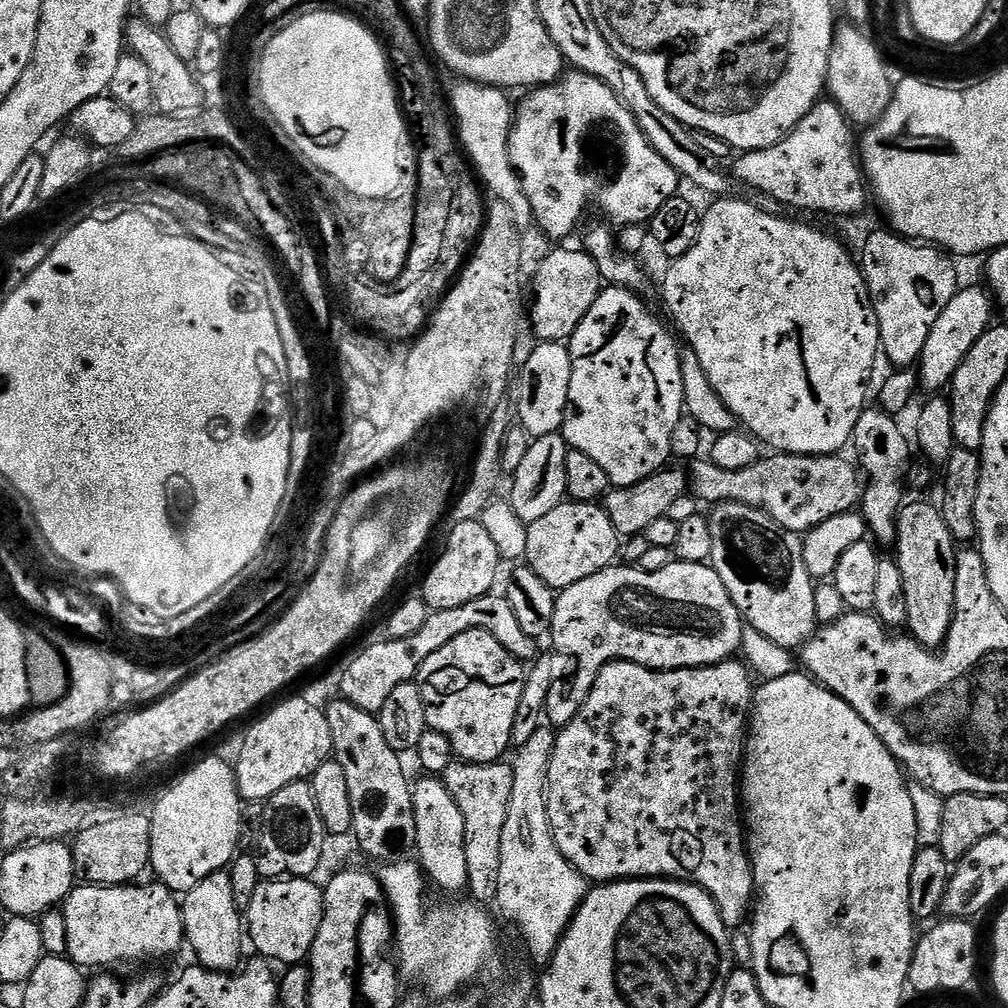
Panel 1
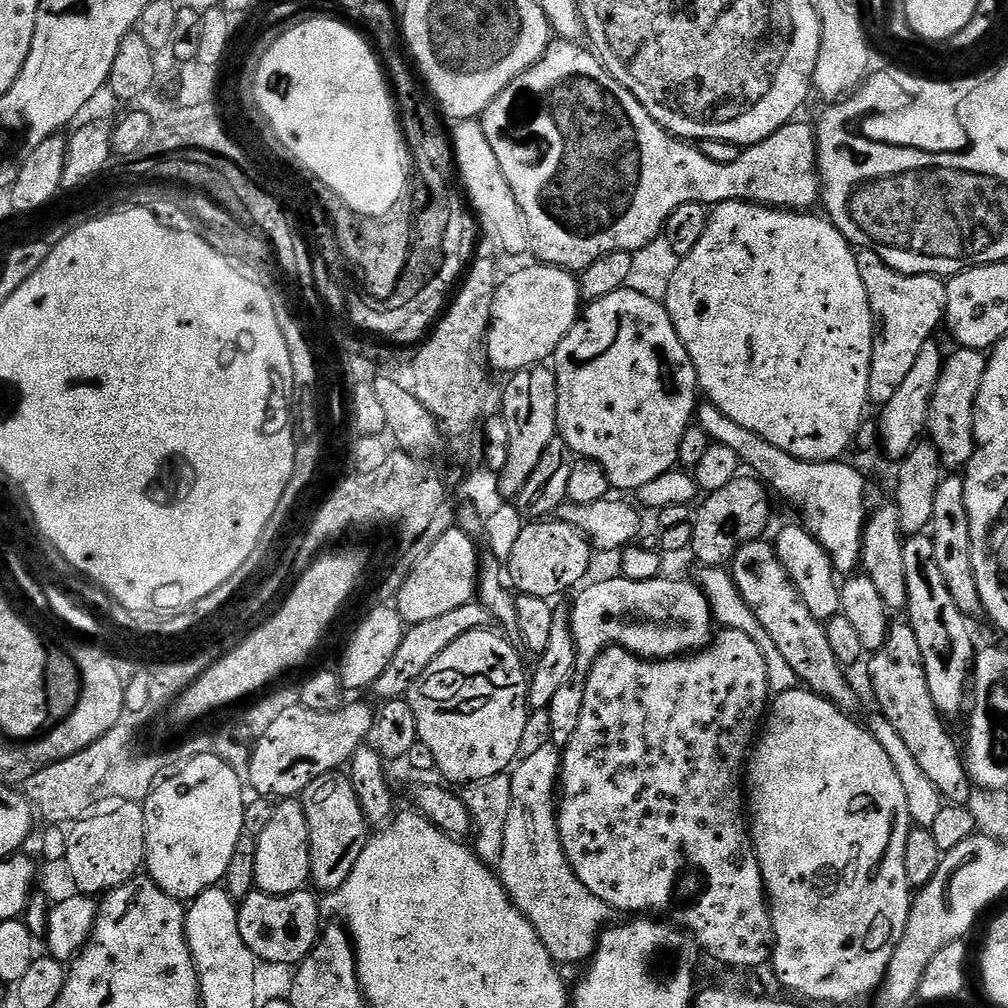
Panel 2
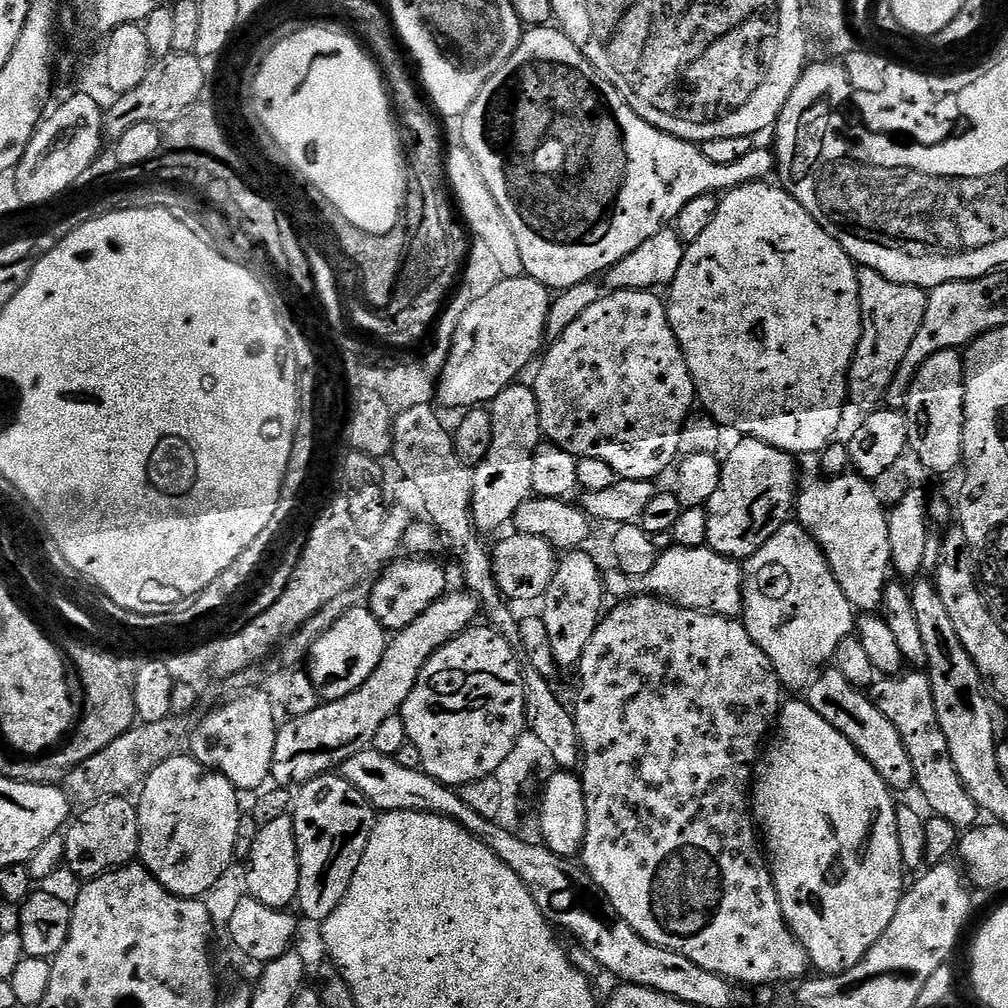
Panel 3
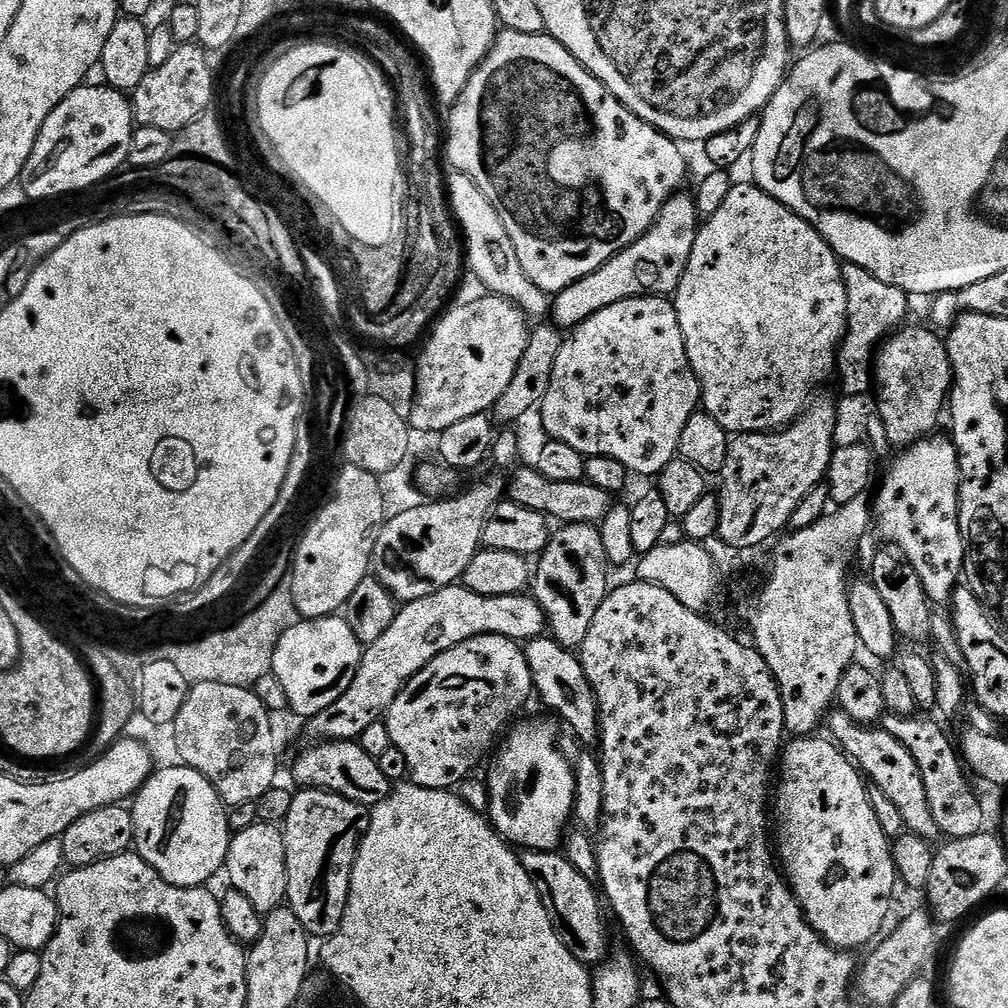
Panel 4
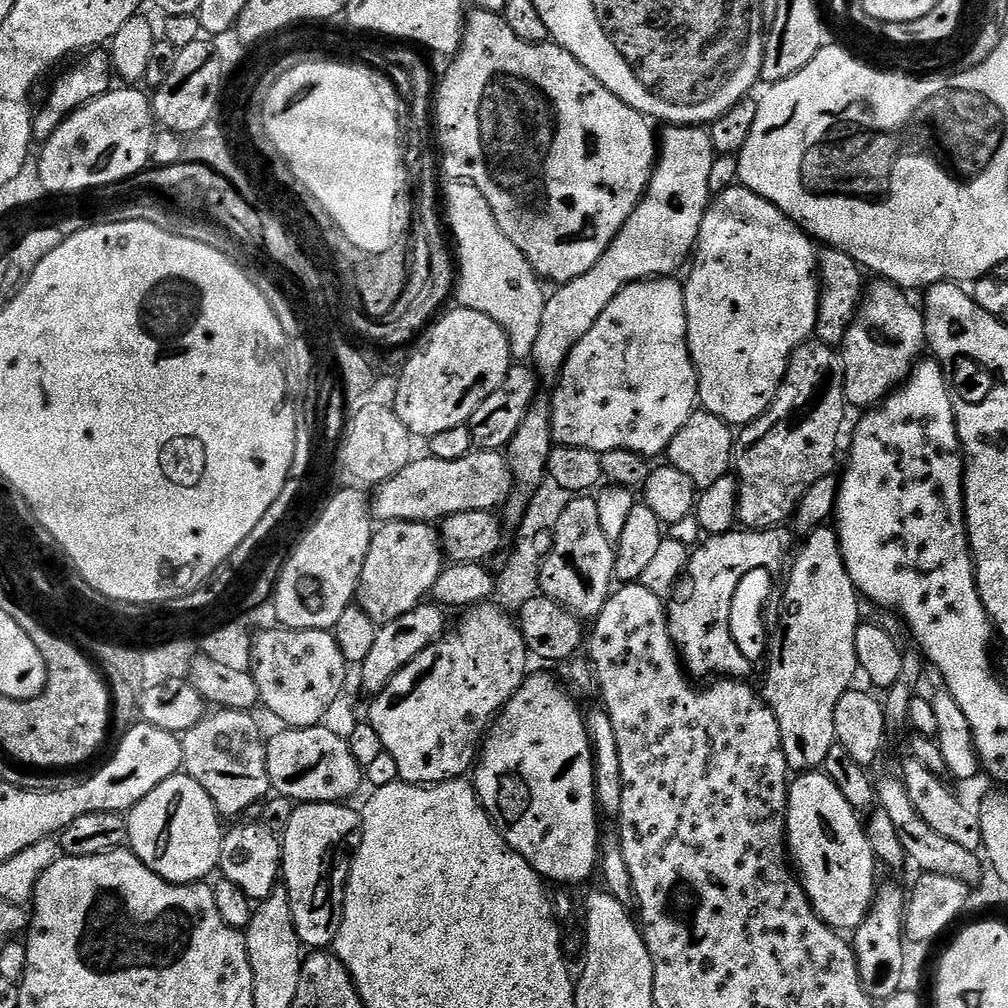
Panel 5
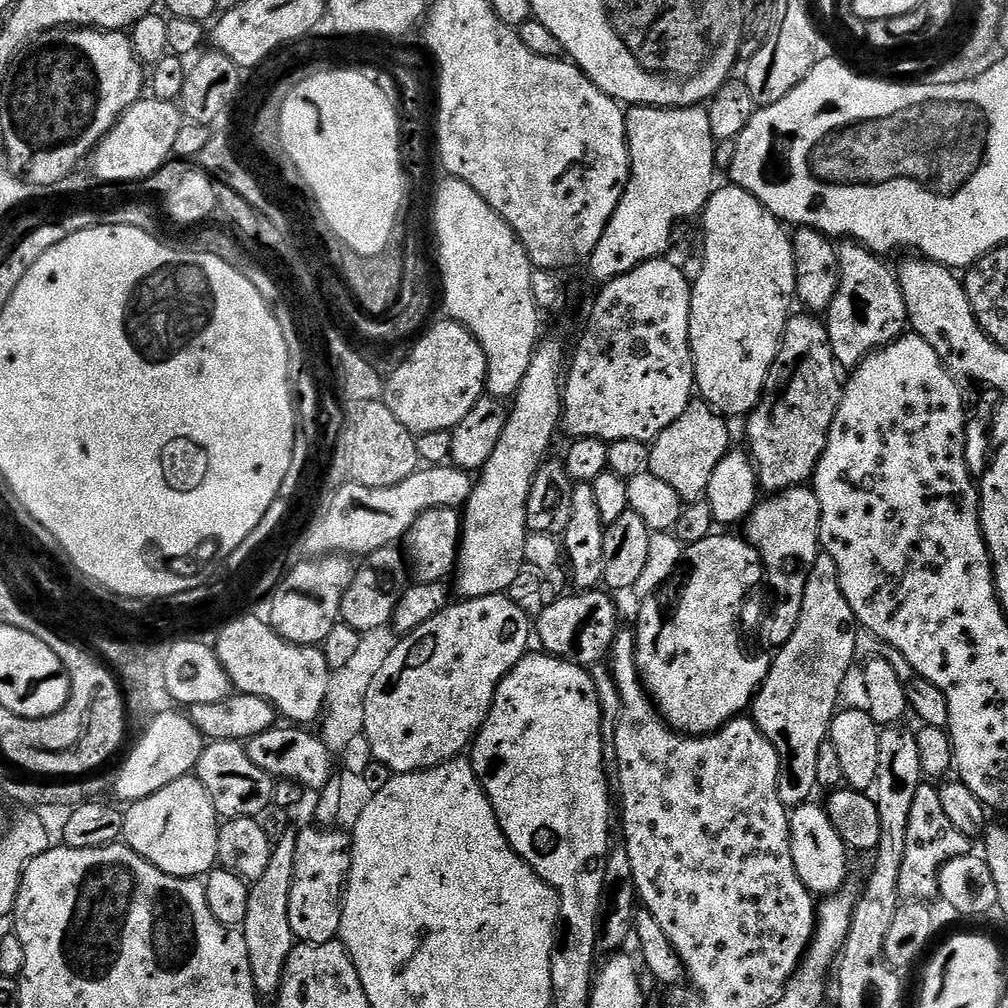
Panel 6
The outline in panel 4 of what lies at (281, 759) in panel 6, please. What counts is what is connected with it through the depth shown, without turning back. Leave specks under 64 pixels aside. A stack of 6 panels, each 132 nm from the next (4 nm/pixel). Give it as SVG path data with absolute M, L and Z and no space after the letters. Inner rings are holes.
M325 740L313 743L292 764L292 776L300 783L301 789L320 788L333 792L350 802L375 806L383 802L392 792L393 781L382 774L375 756L366 754L355 740Z

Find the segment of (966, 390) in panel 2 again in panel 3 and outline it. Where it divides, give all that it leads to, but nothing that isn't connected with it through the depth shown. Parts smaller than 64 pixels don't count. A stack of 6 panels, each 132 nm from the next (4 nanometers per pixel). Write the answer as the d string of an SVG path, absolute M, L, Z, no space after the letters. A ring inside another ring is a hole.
M955 348L942 350L930 358L918 370L914 382L904 397L902 409L908 420L908 447L911 455L920 459L920 464L936 476L948 476L961 467L964 458L962 430L964 429L964 356Z

